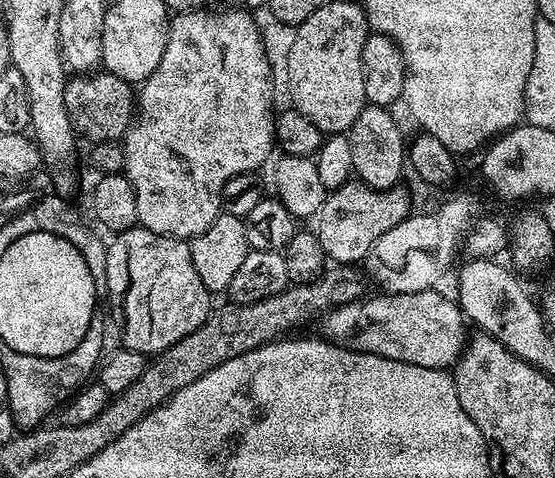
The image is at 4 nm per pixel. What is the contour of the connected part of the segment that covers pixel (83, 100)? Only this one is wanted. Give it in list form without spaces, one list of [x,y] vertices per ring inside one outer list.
[[[87,73],[82,77],[68,78],[63,96],[69,121],[76,132],[82,138],[84,135],[87,139],[95,139],[96,144],[114,144],[122,140],[137,111],[137,95],[132,84],[116,75]]]

